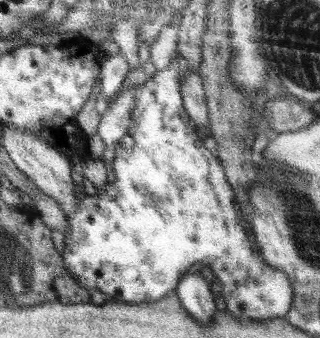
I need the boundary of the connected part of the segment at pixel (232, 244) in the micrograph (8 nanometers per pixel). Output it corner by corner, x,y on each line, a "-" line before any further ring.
180,55
172,58
172,61
166,68
156,71
155,76
146,80
142,85
136,87
136,105
134,105
133,125
129,127
126,135
122,137
120,143
114,148
115,158
113,159
113,167
115,174
111,175
111,180
104,185
103,189
94,195
85,195
80,199
80,205
76,209
76,213
66,215
69,231
65,236
65,248
62,255
62,263
68,270
70,276
74,277
79,287
91,290
95,289
104,294
108,294
118,303
126,304
148,304
158,302
161,298
173,294
173,288
176,283
184,276
184,272
194,265
207,266
212,269
212,273
216,275
216,279
220,281
222,288
222,297
226,302
226,310
230,311
234,317
242,317
252,321
261,321
262,319
272,319
272,317
286,318
290,305
294,303
293,285
288,279
286,272
280,269
272,268
261,255
259,247
253,238
253,229
251,223
247,223
242,216
243,211
238,205
238,200
234,196
234,190
230,186
230,182
226,180
226,172
224,172
219,158
213,156
212,153
204,146
204,138
200,136
200,131
195,123
190,119
183,106
182,94
180,93
180,85
182,75
186,75
191,71
188,62

